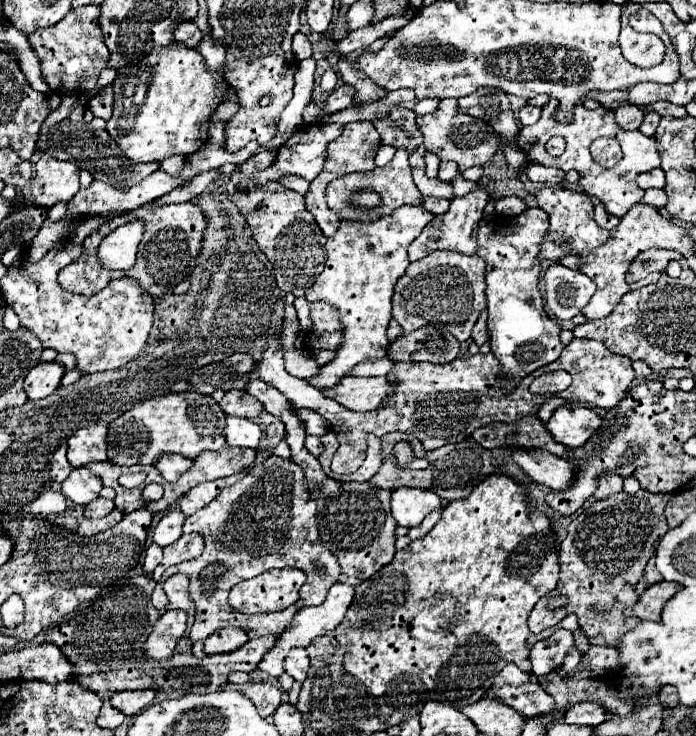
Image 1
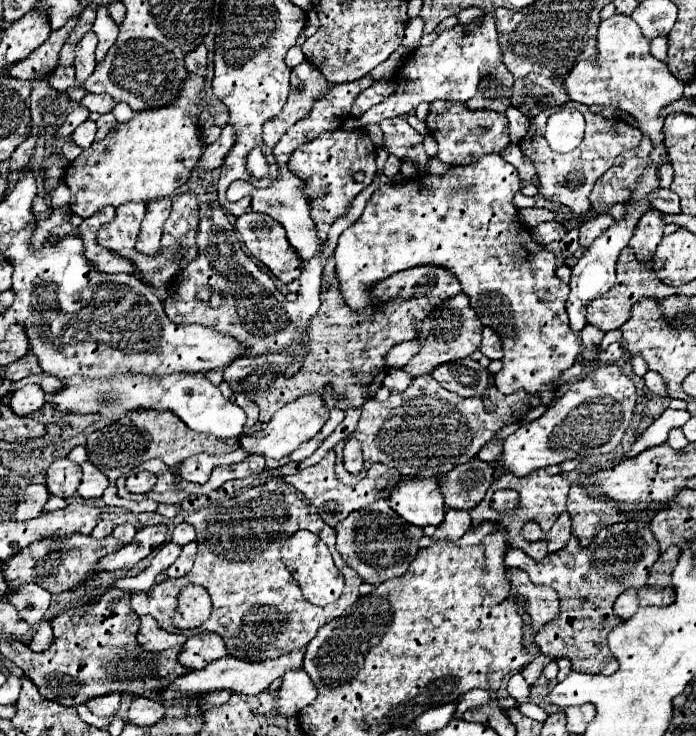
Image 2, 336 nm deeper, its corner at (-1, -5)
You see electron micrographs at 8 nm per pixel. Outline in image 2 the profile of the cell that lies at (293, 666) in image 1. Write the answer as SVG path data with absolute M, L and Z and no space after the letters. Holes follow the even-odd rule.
M288 671L276 697L276 713L290 719L316 699L316 687L304 671Z

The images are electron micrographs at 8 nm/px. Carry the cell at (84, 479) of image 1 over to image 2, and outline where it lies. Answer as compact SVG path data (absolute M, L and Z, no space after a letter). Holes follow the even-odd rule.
M84 461L80 467L82 467L84 477L82 477L82 483L78 487L78 495L82 499L98 499L98 497L102 497L104 489L108 487L106 475L100 473L90 461Z

